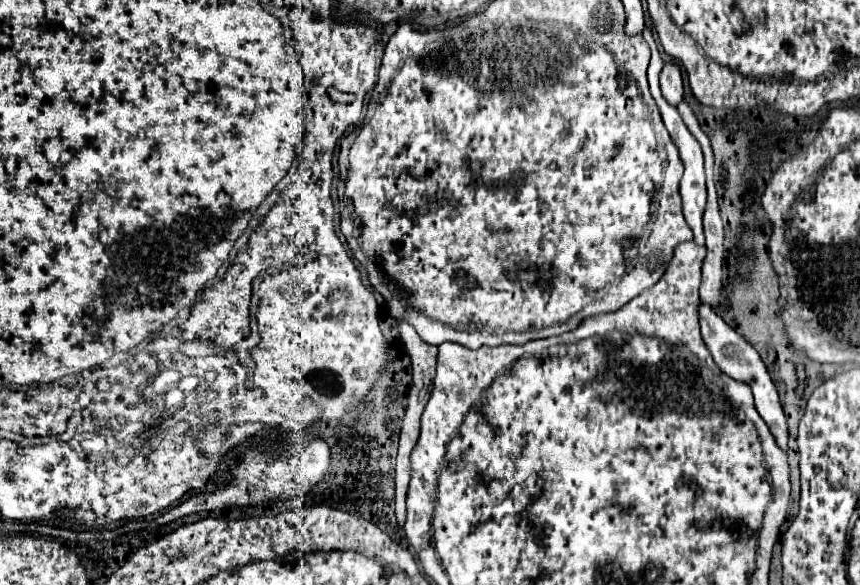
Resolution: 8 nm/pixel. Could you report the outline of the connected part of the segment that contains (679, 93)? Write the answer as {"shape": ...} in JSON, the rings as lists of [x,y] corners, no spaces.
{"shape":[[[665,63],[661,71],[661,91],[663,91],[663,97],[669,101],[669,105],[673,107],[677,107],[683,101],[683,81],[677,65]]]}

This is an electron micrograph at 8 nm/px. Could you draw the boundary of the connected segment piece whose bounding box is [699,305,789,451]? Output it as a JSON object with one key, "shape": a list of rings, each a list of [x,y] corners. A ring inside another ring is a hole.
{"shape":[[[701,305],[699,307],[699,321],[701,321],[701,335],[703,335],[703,341],[709,349],[709,353],[713,355],[715,363],[719,365],[719,369],[737,379],[737,381],[743,381],[743,383],[749,383],[751,391],[753,391],[753,397],[755,397],[755,407],[759,411],[759,415],[765,419],[765,423],[769,423],[769,431],[773,433],[777,445],[783,449],[783,451],[789,451],[787,447],[787,441],[789,441],[789,433],[787,433],[787,417],[781,409],[781,403],[779,403],[779,395],[777,395],[777,389],[767,373],[767,367],[765,363],[761,361],[759,353],[755,351],[755,347],[745,341],[735,329],[731,329],[711,307],[705,307]]]}

